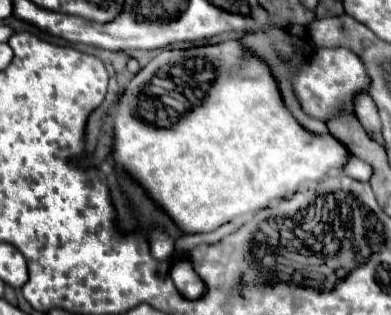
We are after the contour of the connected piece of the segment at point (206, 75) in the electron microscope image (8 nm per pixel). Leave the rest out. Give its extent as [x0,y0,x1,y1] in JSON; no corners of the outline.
[113,38,349,234]

